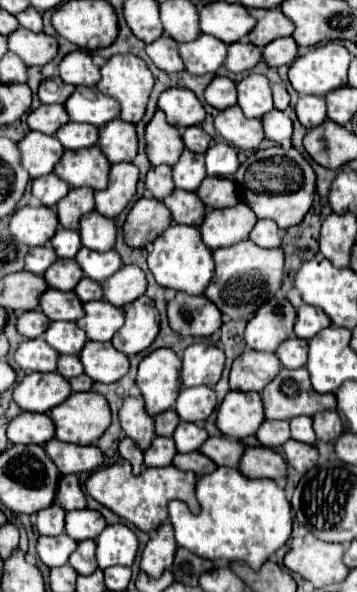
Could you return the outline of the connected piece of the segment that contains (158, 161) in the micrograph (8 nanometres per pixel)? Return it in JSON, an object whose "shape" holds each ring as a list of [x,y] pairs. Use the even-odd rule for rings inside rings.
{"shape":[[[157,109],[153,119],[149,121],[147,131],[145,131],[145,141],[147,141],[145,151],[147,151],[147,157],[153,167],[157,167],[157,165],[173,167],[177,163],[181,151],[185,149],[179,131],[167,123],[165,113],[161,109]]]}

